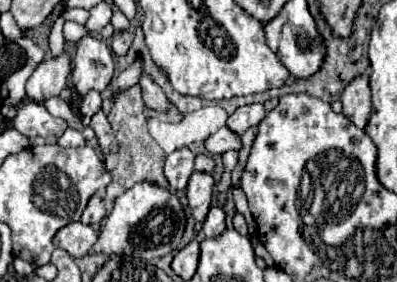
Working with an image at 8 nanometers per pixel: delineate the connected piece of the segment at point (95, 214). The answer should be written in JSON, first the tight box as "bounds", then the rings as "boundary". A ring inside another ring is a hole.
{"bounds":[80,194,106,226],"boundary":[[[94,194],[86,206],[86,210],[82,212],[80,222],[88,224],[88,226],[98,226],[102,222],[102,218],[106,216],[106,208],[102,204],[102,198],[98,194]]]}

